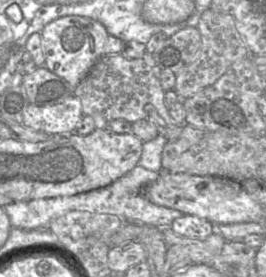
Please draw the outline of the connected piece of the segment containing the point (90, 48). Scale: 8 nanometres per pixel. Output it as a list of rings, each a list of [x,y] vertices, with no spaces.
[[[64,16],[48,23],[40,32],[45,68],[63,78],[75,88],[94,64],[104,56],[104,46],[109,37],[105,26],[91,18]]]

